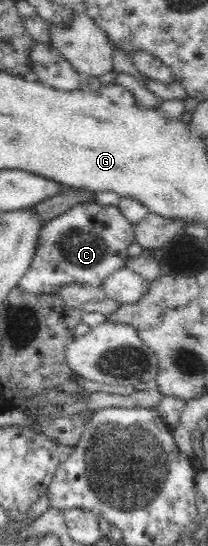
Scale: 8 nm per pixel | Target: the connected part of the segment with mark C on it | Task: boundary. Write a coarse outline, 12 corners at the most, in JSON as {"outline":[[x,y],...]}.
{"outline":[[74,204],[38,232],[18,288],[102,286],[125,266],[118,206]]}

